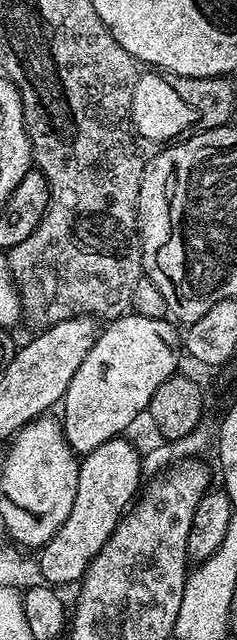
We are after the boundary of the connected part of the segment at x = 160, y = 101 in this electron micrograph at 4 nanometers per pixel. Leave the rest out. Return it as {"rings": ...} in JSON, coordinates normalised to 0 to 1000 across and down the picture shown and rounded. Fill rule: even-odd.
{"rings":[[[608,106],[578,114],[557,144],[574,147],[565,181],[591,200],[582,209],[629,222],[667,222],[671,236],[823,211],[819,178],[810,178],[819,122],[705,116],[654,106]]]}

